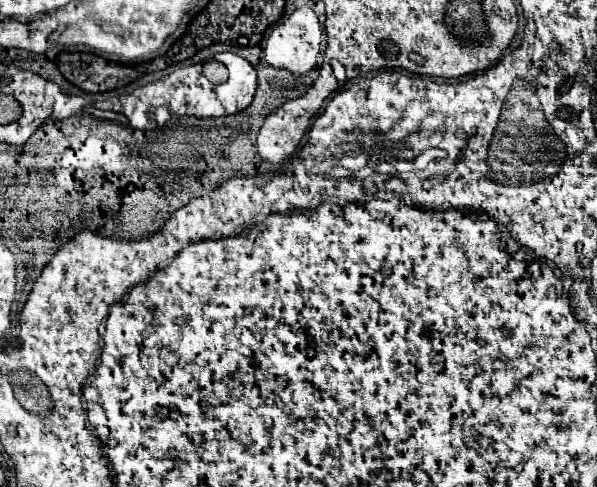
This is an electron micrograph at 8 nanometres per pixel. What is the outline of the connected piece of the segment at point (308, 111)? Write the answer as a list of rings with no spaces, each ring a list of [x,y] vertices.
[[[326,62],[326,64],[322,66],[322,70],[320,70],[318,80],[310,86],[310,90],[308,90],[304,96],[300,96],[300,98],[296,98],[296,100],[288,100],[286,104],[282,104],[276,112],[272,112],[272,114],[264,120],[264,124],[262,124],[260,132],[258,132],[258,142],[256,142],[260,158],[262,158],[264,162],[270,162],[270,164],[282,164],[284,160],[288,160],[288,158],[296,152],[296,148],[300,146],[300,140],[302,140],[304,132],[308,130],[310,118],[320,112],[322,104],[324,104],[324,102],[332,96],[332,92],[336,92],[336,90],[338,90],[338,82],[336,82],[336,78],[334,78],[334,74],[332,74],[332,66]]]

